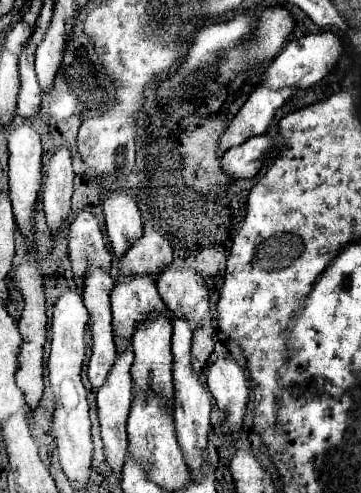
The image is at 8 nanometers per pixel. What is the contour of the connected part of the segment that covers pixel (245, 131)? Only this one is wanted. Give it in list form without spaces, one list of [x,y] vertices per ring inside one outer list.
[[[259,86],[257,90],[253,90],[253,94],[241,106],[237,116],[227,126],[227,130],[221,134],[217,158],[221,158],[223,152],[229,150],[231,146],[239,146],[251,136],[265,134],[277,108],[281,108],[293,96],[293,92],[295,90],[291,88],[271,90],[267,86]]]

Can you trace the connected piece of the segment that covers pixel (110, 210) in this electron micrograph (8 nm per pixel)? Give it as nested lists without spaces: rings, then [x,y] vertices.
[[[111,190],[111,194],[103,202],[103,210],[107,236],[111,240],[115,256],[121,258],[129,250],[129,244],[137,242],[143,234],[141,214],[135,200],[121,190]]]

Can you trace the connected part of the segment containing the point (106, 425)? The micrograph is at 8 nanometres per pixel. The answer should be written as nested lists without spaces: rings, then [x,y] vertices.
[[[129,348],[127,352],[119,354],[109,376],[107,376],[107,384],[97,392],[97,408],[99,408],[99,422],[101,422],[101,438],[105,444],[105,458],[107,464],[111,466],[115,476],[121,476],[121,468],[127,460],[127,416],[129,416],[129,408],[131,408],[131,400],[133,400],[133,382],[131,382],[131,364],[133,364],[133,350]]]

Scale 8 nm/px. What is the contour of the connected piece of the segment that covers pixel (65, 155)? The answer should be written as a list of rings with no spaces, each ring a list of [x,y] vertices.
[[[59,146],[47,164],[43,182],[43,210],[51,236],[61,230],[61,224],[71,214],[71,194],[73,194],[73,170],[71,170],[71,150]]]

